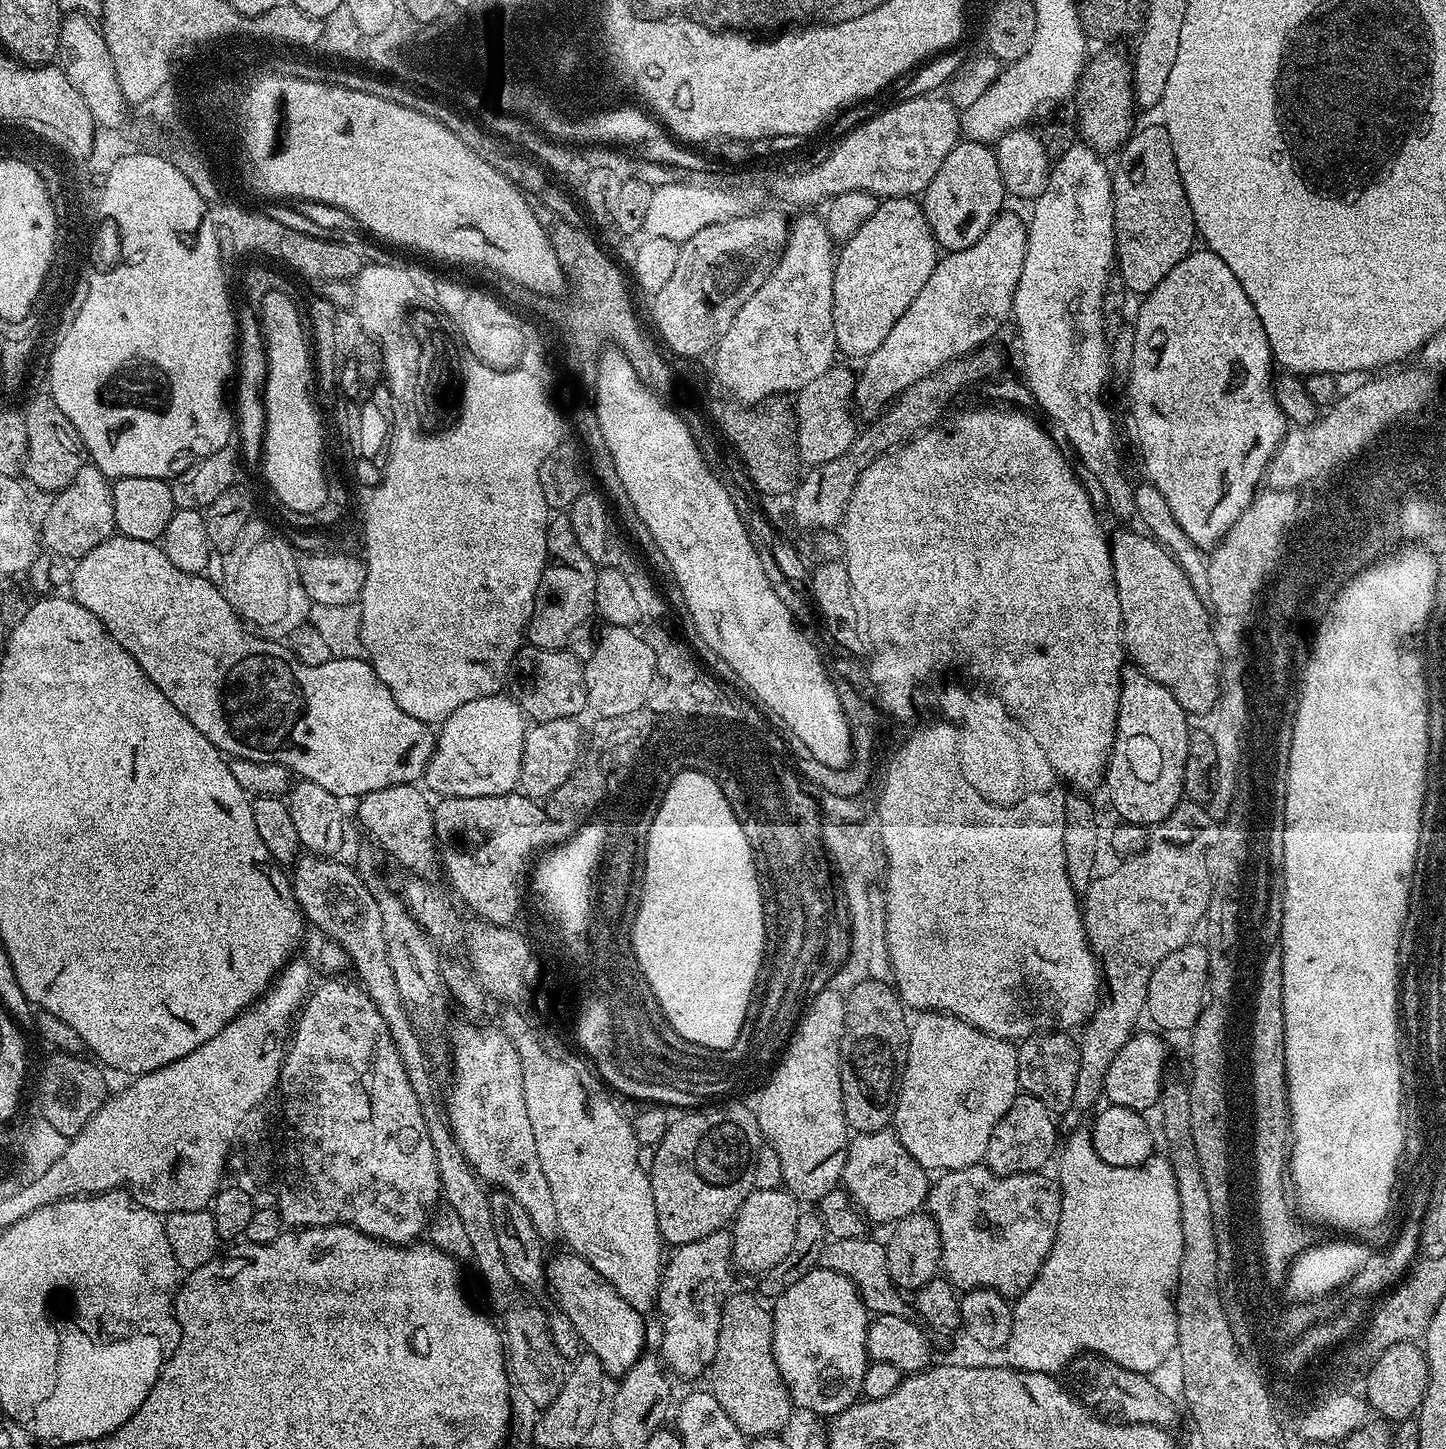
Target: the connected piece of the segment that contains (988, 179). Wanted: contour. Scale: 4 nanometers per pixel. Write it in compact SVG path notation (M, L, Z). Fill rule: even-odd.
M969 138L961 139L960 143L954 146L954 150L946 154L946 162L942 162L942 170L934 174L930 186L926 186L926 190L922 193L924 217L937 245L945 253L966 250L966 246L974 246L974 242L978 242L978 238L986 234L990 222L994 222L994 218L1000 215L1005 207L1004 200L1006 201L1006 193L1002 182L1002 170L998 170L995 151L989 145L980 144Z

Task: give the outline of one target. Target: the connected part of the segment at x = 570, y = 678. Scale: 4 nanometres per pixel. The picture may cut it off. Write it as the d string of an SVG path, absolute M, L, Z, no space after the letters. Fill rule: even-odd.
M522 646L512 659L510 673L520 680L520 689L514 692L520 711L529 721L549 725L552 719L573 719L588 708L586 678L582 661L570 650L546 650Z

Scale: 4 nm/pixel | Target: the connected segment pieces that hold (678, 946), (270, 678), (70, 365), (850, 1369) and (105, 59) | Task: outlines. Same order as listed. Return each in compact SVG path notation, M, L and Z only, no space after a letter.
M704 772L698 776L674 778L658 806L658 814L648 831L648 845L644 847L642 879L638 884L638 903L635 905L636 917L632 923L632 949L638 966L653 991L654 998L661 1008L670 1027L682 1038L697 1043L698 1046L714 1049L737 1047L740 1032L745 1031L746 1005L749 1004L754 990L754 978L761 972L766 956L760 952L760 911L764 908L761 899L760 878L757 875L756 862L746 834L739 824L734 810L728 805L719 783Z
M113 534L106 542L94 546L90 554L81 556L75 561L73 568L76 569L72 572L71 599L86 606L86 610L90 610L90 614L94 614L98 622L102 622L104 631L109 632L128 651L134 658L134 662L138 662L138 666L148 675L150 682L154 682L154 686L158 686L158 690L162 690L162 694L166 694L166 698L170 698L170 702L178 706L186 722L190 722L190 726L194 726L194 730L198 730L198 734L202 734L202 738L206 738L209 745L218 749L225 757L281 764L299 779L318 782L318 786L330 790L330 794L341 798L347 798L347 796L361 798L372 791L392 787L395 784L415 785L428 769L430 758L436 753L436 732L423 720L402 711L398 702L394 702L394 694L390 694L386 682L378 678L378 674L372 669L367 659L333 658L321 664L304 664L295 656L287 643L279 639L268 639L246 626L245 621L237 615L235 609L227 601L223 591L207 580L209 578L207 575L178 570L178 566L174 566L174 562L166 558L163 547L151 540L135 540L129 536Z
M137 150L137 152L128 152L125 156L117 155L115 159L107 165L108 169L112 171L112 177L105 180L106 184L106 207L112 211L113 218L119 222L122 230L122 242L126 250L128 251L128 257L122 262L122 266L114 268L114 271L110 274L106 274L103 278L97 280L91 280L86 285L86 291L88 293L84 296L84 301L80 304L80 309L72 316L72 321L68 324L68 329L59 333L58 339L55 341L55 348L52 351L51 360L48 363L47 375L46 375L46 388L47 390L55 391L55 401L58 404L58 409L62 410L66 418L73 423L74 430L78 432L81 438L81 442L84 447L87 459L91 463L95 464L98 470L102 470L102 474L108 477L109 480L115 482L122 478L158 478L159 480L171 481L173 476L177 476L182 470L186 470L192 464L195 464L197 460L206 458L210 454L214 454L218 450L229 447L231 438L234 436L234 412L228 404L224 401L224 387L229 387L230 381L234 376L234 357L238 352L238 316L234 311L232 312L232 300L228 297L228 284L224 281L224 266L225 261L221 257L220 246L219 246L219 234L217 229L212 226L211 222L208 221L208 206L209 201L204 199L202 194L191 184L190 180L182 174L179 170L179 166L176 162L173 162L167 156L159 156L154 153L148 153L143 150Z
M817 1266L775 1297L773 1304L776 1305L771 1305L770 1311L774 1330L774 1362L778 1362L778 1374L782 1374L782 1382L786 1382L793 1405L816 1416L839 1416L861 1399L862 1378L870 1363L866 1350L870 1313L854 1282L834 1270Z
M69 13L60 23L59 50L57 61L59 67L70 80L70 84L82 95L82 100L90 108L99 127L116 130L122 127L130 114L126 99L120 90L113 59L106 47L101 29L89 21L85 13Z

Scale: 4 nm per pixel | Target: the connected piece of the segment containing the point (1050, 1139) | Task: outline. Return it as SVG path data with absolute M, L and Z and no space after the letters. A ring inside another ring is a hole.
M1020 1092L1014 1098L1014 1102L1010 1102L1010 1110L1006 1110L1006 1114L1002 1114L998 1126L994 1126L994 1134L990 1134L990 1146L986 1146L983 1163L991 1172L999 1176L1013 1176L1023 1172L1041 1171L1045 1167L1043 1164L1051 1156L1053 1159L1054 1153L1058 1148L1058 1140L1056 1144L1056 1128L1058 1132L1058 1124L1057 1121L1055 1124L1052 1120L1055 1120L1053 1112L1046 1106L1042 1106L1042 1102L1038 1102L1038 1098L1034 1098L1028 1092Z

